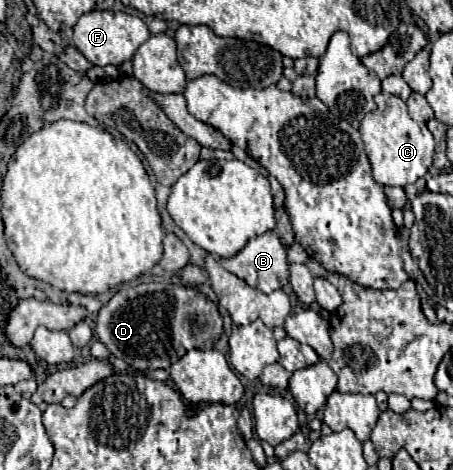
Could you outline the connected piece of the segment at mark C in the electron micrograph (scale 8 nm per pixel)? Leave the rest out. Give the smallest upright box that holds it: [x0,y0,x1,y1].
[359,93,435,187]

